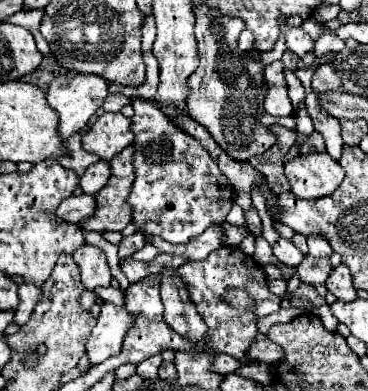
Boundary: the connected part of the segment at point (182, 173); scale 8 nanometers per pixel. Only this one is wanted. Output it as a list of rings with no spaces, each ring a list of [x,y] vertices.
[[[136,98],[132,100],[134,116],[132,116],[132,132],[136,134],[134,146],[134,170],[136,180],[132,186],[132,192],[128,196],[128,202],[132,206],[132,218],[140,232],[146,236],[162,236],[164,240],[172,244],[184,244],[190,238],[202,234],[210,224],[222,224],[226,214],[232,208],[234,202],[234,190],[228,184],[228,180],[222,176],[218,164],[210,158],[210,154],[200,146],[196,138],[176,128],[170,118],[156,108],[152,102]]]

